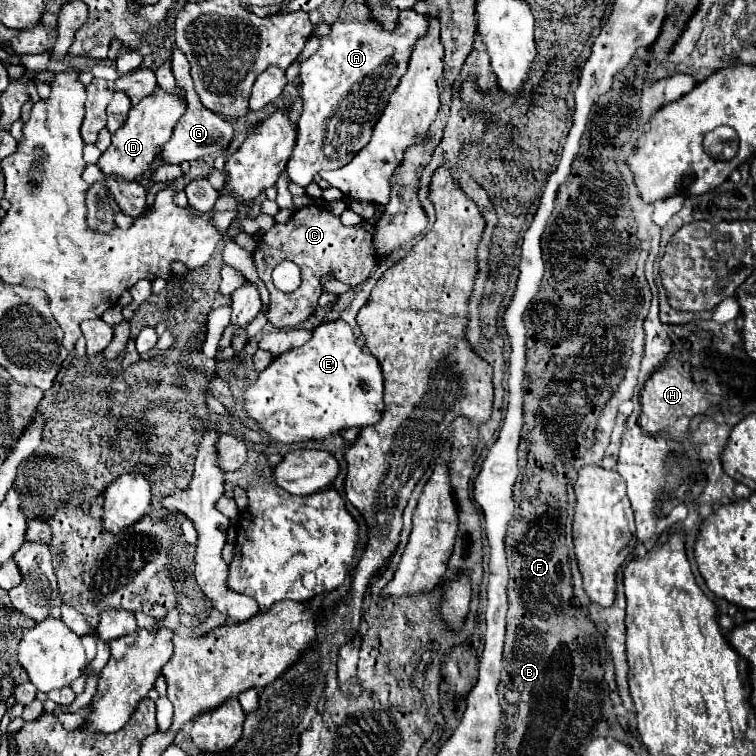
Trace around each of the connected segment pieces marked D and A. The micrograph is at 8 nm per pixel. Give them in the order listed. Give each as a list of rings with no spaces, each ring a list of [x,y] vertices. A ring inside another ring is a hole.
[[[156,86],[150,96],[142,98],[138,106],[130,108],[126,124],[112,136],[110,148],[98,160],[98,166],[102,168],[102,172],[106,176],[114,174],[126,180],[140,182],[142,174],[148,170],[152,160],[156,160],[154,150],[158,150],[158,146],[162,146],[162,142],[170,138],[178,118],[182,118],[184,112],[186,112],[186,92],[182,88],[180,92],[168,92]]]
[[[402,10],[400,26],[392,32],[378,28],[374,20],[350,24],[334,22],[330,24],[330,34],[318,38],[320,48],[300,66],[302,116],[298,120],[298,142],[286,166],[286,172],[294,184],[310,184],[322,168],[344,166],[370,142],[374,124],[382,116],[388,96],[394,92],[394,86],[398,86],[398,78],[402,78],[402,74],[406,72],[406,62],[410,60],[410,50],[414,48],[414,42],[418,40],[418,36],[426,34],[426,18],[428,16],[416,14],[414,10]]]

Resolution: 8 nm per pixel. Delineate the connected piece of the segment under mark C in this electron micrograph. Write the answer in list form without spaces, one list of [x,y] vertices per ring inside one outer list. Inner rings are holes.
[[[310,204],[296,210],[290,222],[276,224],[262,234],[262,242],[254,252],[254,264],[270,292],[268,320],[276,328],[294,328],[316,310],[320,298],[320,284],[326,274],[332,274],[336,280],[352,288],[362,284],[370,276],[370,272],[374,270],[374,266],[370,266],[370,232],[364,226],[344,226],[340,218],[326,208]],[[284,260],[292,260],[300,268],[302,276],[302,284],[290,294],[278,290],[272,284],[274,266]]]

